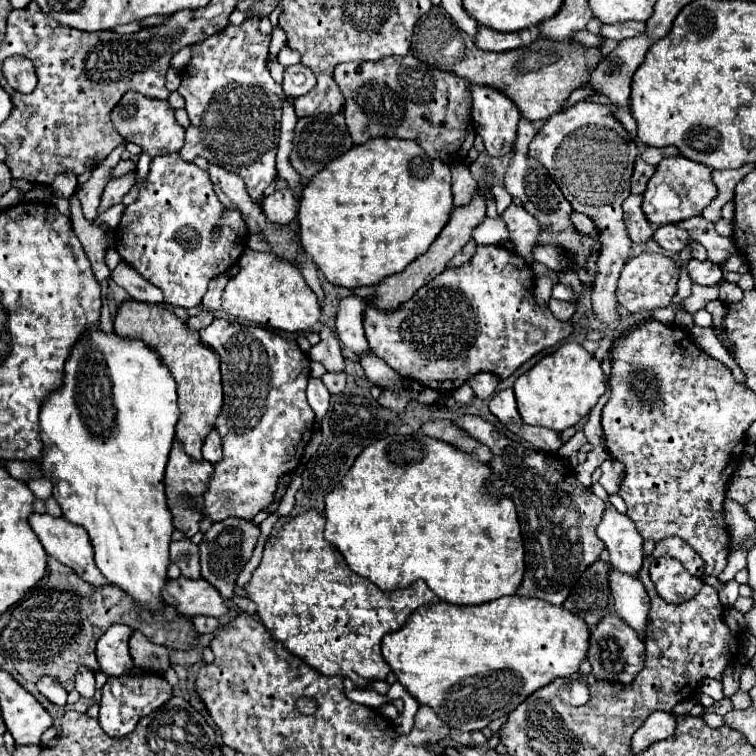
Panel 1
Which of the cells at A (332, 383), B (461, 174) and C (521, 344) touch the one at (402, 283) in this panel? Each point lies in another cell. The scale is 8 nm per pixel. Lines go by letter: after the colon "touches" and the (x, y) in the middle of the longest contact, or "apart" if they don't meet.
A: apart
B: touches (468, 200)
C: touches (411, 297)

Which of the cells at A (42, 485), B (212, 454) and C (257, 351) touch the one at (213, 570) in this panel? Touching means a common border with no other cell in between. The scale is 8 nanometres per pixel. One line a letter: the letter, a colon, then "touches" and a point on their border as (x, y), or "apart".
A: apart
B: apart
C: touches (233, 517)

